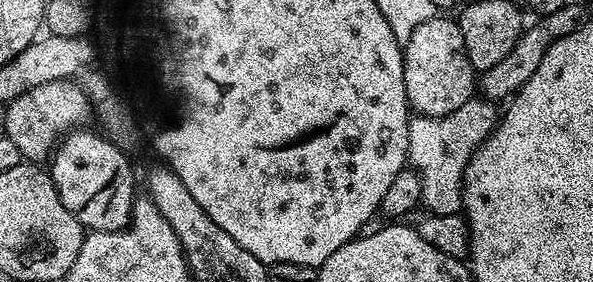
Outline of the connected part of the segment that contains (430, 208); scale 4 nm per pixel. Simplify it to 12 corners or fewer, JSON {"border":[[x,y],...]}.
{"border":[[497,107],[409,117],[407,165],[420,206],[461,213],[464,169],[495,130]]}

